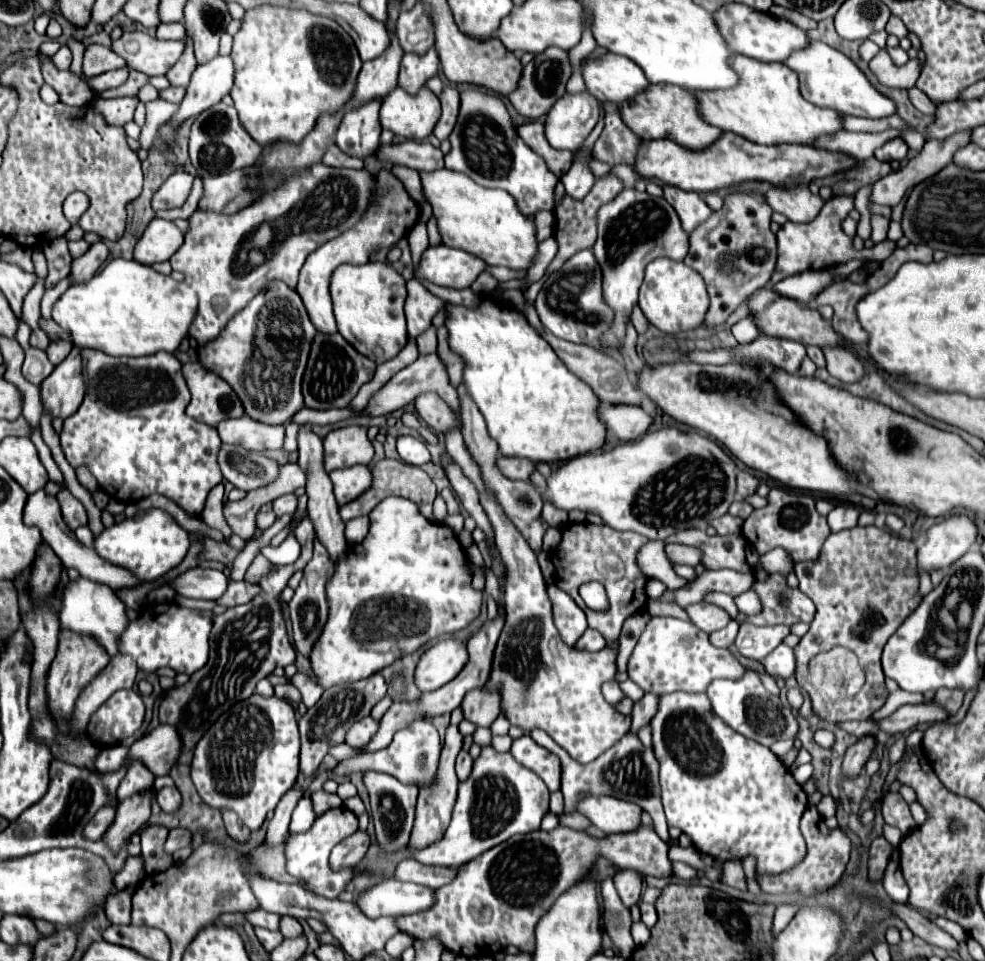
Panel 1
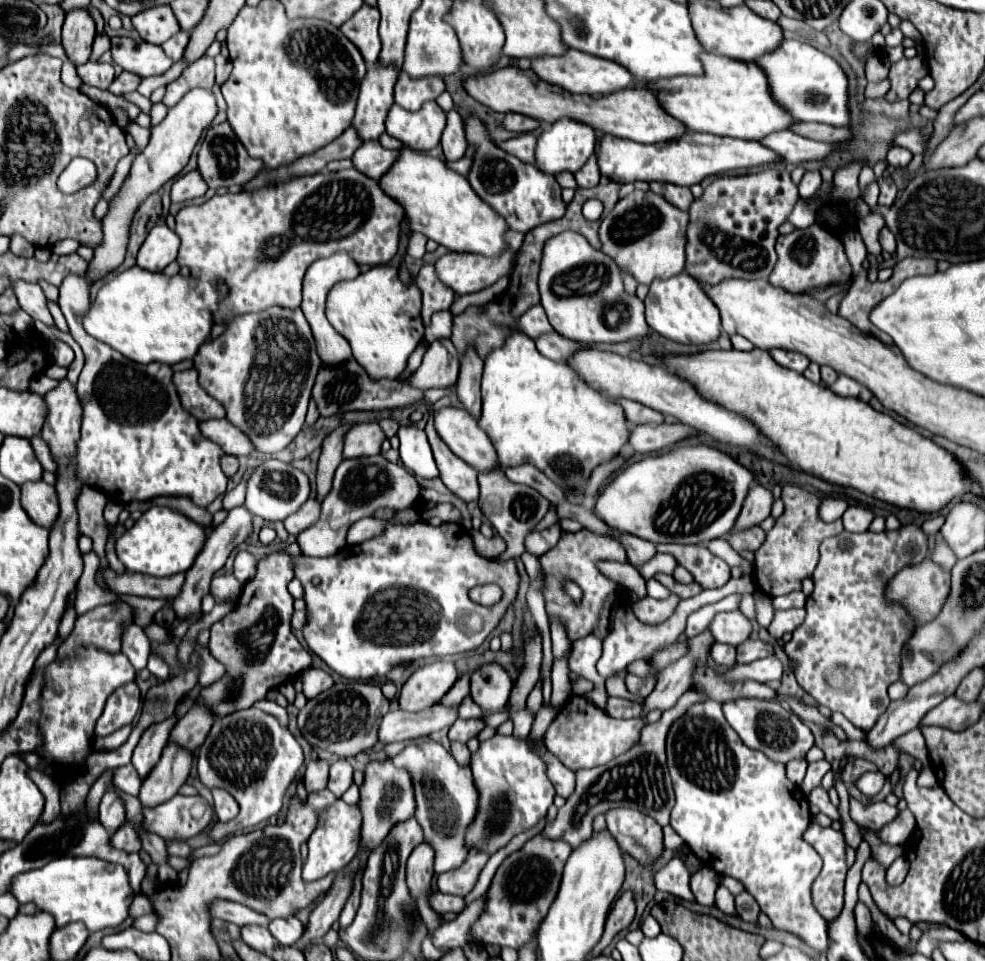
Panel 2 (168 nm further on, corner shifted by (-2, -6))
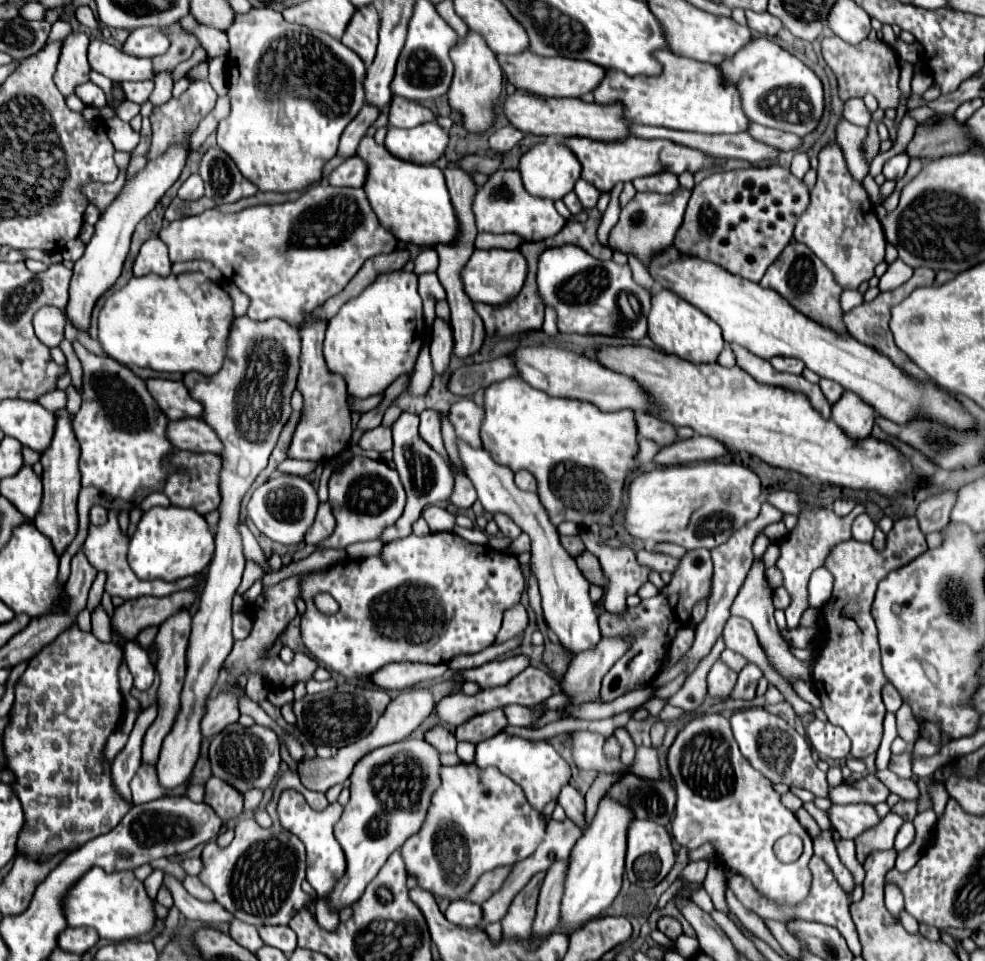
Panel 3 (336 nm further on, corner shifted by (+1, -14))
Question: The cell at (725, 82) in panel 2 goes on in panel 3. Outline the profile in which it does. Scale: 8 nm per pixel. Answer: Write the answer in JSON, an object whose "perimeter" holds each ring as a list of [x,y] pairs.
{"perimeter":[[[666,48],[658,52],[658,60],[662,60],[662,76],[626,76],[624,72],[614,72],[614,68],[606,68],[606,80],[594,88],[594,102],[620,102],[626,108],[626,120],[634,124],[664,126],[702,134],[746,132],[748,118],[740,108],[740,96],[734,86],[722,84],[722,76],[716,66],[674,56]]]}

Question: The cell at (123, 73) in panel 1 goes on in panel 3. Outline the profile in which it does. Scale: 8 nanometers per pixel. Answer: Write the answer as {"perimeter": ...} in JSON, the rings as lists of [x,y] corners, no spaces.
{"perimeter":[[[144,80],[144,82],[124,82],[122,84],[122,90],[124,90],[124,94],[126,94],[126,98],[130,102],[144,104],[148,100],[148,96],[152,94],[152,90],[154,90],[154,82],[152,80]]]}

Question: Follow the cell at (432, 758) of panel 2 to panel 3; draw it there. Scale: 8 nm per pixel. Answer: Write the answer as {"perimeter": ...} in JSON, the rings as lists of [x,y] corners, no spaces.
{"perimeter":[[[458,764],[442,768],[442,784],[432,798],[426,822],[422,830],[408,838],[402,846],[402,858],[410,876],[416,878],[418,886],[430,890],[434,896],[452,900],[464,900],[470,888],[478,882],[478,876],[498,868],[512,866],[524,856],[530,856],[538,844],[546,838],[546,820],[540,812],[530,808],[522,788],[514,784],[508,776],[498,772],[498,768],[478,768],[476,764]]]}

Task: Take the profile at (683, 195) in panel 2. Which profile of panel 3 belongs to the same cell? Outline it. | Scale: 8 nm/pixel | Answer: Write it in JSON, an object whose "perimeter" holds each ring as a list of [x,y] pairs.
{"perimeter":[[[662,172],[658,176],[642,176],[638,180],[632,180],[632,184],[638,192],[658,192],[658,194],[670,194],[680,186],[678,176],[674,176],[672,172]]]}

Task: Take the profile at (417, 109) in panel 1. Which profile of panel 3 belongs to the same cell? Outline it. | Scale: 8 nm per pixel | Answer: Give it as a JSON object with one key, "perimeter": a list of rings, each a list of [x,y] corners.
{"perimeter":[[[426,122],[410,130],[388,128],[384,144],[400,160],[414,164],[434,164],[444,156],[448,134],[436,122]]]}

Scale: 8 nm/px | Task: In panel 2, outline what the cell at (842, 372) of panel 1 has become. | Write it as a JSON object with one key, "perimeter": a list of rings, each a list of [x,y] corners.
{"perimeter":[[[839,374],[839,376],[837,376],[835,384],[831,384],[831,390],[833,390],[835,394],[839,394],[839,396],[853,396],[853,398],[859,398],[859,400],[863,400],[863,402],[869,402],[869,398],[873,396],[865,386],[861,386],[859,382],[851,380],[851,378],[845,376],[845,374]]]}

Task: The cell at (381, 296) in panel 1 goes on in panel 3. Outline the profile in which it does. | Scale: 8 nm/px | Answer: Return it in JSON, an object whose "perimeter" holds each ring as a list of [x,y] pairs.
{"perimeter":[[[414,272],[380,274],[360,296],[348,300],[328,322],[324,338],[324,360],[330,372],[346,380],[348,394],[368,398],[384,392],[400,374],[410,372],[424,338],[422,298]]]}

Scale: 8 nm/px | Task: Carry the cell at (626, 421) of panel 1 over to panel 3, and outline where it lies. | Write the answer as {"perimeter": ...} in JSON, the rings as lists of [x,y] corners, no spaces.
{"perimeter":[[[696,434],[688,440],[678,440],[672,446],[662,448],[654,456],[654,464],[664,464],[664,466],[690,464],[690,462],[702,462],[702,460],[716,460],[726,454],[728,454],[728,448],[722,442]]]}

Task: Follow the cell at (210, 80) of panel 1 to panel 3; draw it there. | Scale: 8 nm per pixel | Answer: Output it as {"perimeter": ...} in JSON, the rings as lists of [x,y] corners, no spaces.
{"perimeter":[[[186,144],[170,146],[166,154],[148,162],[148,166],[124,186],[124,190],[116,196],[116,200],[106,208],[104,216],[96,222],[96,232],[90,244],[86,246],[84,256],[74,264],[74,276],[70,282],[70,300],[66,306],[66,316],[74,328],[88,332],[94,304],[120,276],[122,264],[130,250],[130,238],[134,234],[136,224],[156,206],[156,202],[164,196],[164,192],[178,180],[186,158],[188,158]]]}

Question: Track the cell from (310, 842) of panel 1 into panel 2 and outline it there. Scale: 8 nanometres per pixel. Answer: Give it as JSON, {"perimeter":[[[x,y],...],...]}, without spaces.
{"perimeter":[[[337,800],[321,818],[315,832],[309,838],[309,854],[303,862],[303,880],[313,882],[327,876],[333,870],[341,870],[349,860],[355,858],[359,850],[361,836],[361,810],[359,806],[349,806],[343,800]]]}

